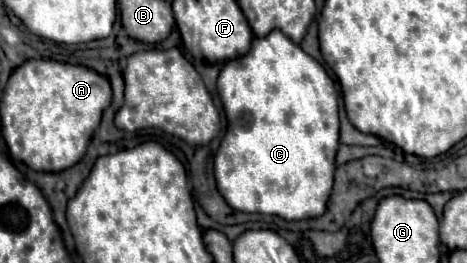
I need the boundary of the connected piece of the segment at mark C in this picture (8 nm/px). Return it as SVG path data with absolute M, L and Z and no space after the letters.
M272 30L264 38L256 36L252 40L252 48L250 48L248 54L244 54L242 58L234 58L234 60L224 62L224 66L220 70L220 76L218 76L218 92L220 92L220 100L224 104L228 128L226 128L222 144L220 144L220 148L216 152L216 158L214 158L214 174L216 174L218 190L224 196L224 200L234 210L260 212L260 214L280 216L284 220L304 220L304 218L320 216L326 210L326 200L330 196L332 182L334 182L334 156L336 156L336 150L338 150L338 126L340 126L336 86L334 86L334 80L324 70L324 66L320 62L316 62L312 56L308 56L298 44L294 44L290 38L286 38L280 30Z

